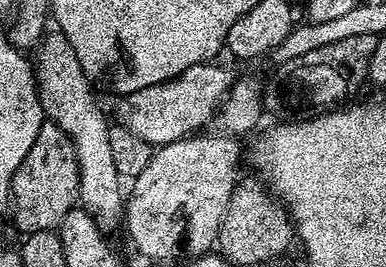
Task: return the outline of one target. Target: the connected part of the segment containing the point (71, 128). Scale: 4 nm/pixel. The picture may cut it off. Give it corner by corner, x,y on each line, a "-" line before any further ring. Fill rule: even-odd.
57,29
47,30
37,48
38,59
34,63
34,81
38,84
38,100
43,116
56,124
72,141
78,158
80,185
78,197
81,210
87,211
103,233
111,233
124,223
124,180
112,158
112,145
108,145
108,133
112,126
106,120
98,104
96,88
88,81
86,69
76,58
76,49
68,45
68,35

